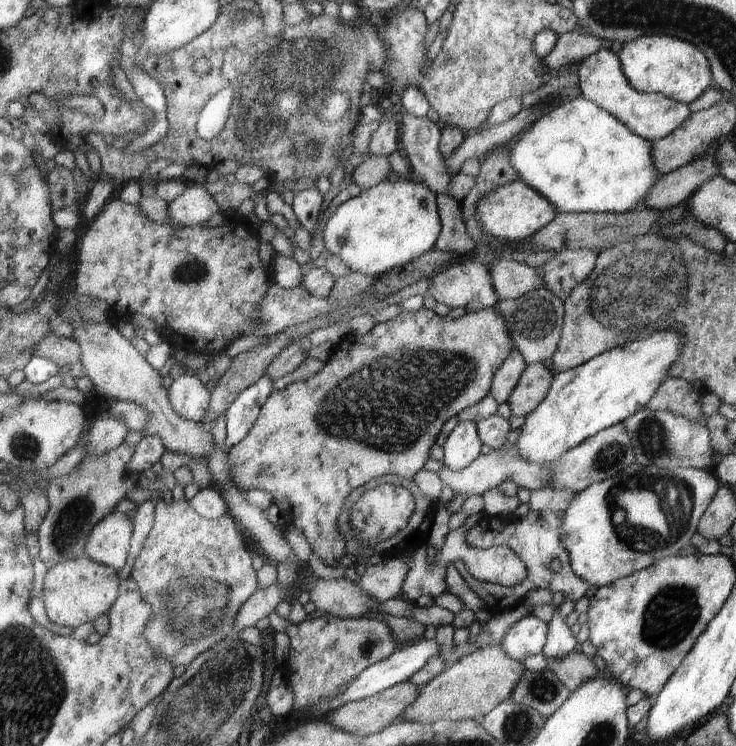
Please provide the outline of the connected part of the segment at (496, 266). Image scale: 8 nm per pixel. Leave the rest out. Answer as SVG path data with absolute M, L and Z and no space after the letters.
M508 257L497 258L489 266L494 289L501 300L518 298L543 284L535 268Z

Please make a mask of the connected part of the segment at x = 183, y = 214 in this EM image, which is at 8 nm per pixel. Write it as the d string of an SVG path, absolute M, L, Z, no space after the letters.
M187 184L185 193L168 206L172 223L185 227L205 225L221 212L215 198L202 184Z

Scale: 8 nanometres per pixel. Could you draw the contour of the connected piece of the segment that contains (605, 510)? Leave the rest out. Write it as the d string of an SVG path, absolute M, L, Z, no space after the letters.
M633 461L617 473L617 477L592 483L582 492L574 494L568 508L563 511L560 542L567 552L571 571L589 587L603 587L618 579L648 568L659 558L677 555L696 533L699 518L707 509L720 484L705 469L677 467L663 469L642 466Z

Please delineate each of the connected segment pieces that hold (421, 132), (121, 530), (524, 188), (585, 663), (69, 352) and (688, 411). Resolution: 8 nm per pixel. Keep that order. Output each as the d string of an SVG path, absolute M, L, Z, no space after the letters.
M401 105L402 149L403 155L409 161L410 168L425 182L438 196L450 196L452 173L448 170L445 158L439 156L442 140L443 125L431 122L429 118L416 118L410 116Z
M127 513L107 516L90 537L88 558L121 572L128 564L134 528L134 520Z
M517 180L503 187L494 189L486 195L477 208L476 219L483 230L488 231L495 240L505 242L525 242L541 228L549 225L556 218L556 208L545 197L523 181Z
M571 652L564 658L547 659L546 668L556 674L558 680L571 692L577 689L583 682L590 679L601 679L604 672L594 668L594 664L583 654Z
M50 334L32 350L33 356L42 357L58 366L71 367L82 361L81 346L73 339Z
M666 377L644 409L668 411L671 415L704 424L706 418L700 412L700 394L693 391L691 384L685 380Z

